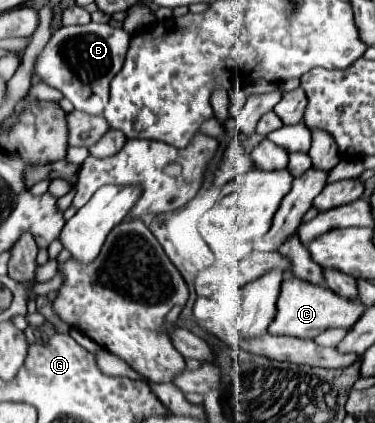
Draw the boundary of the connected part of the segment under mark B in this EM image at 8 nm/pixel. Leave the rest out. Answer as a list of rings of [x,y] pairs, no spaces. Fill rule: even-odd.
[[[89,22],[85,26],[61,26],[55,30],[35,60],[35,76],[47,86],[59,90],[75,110],[85,114],[103,114],[109,102],[109,84],[121,70],[129,50],[131,36],[121,28]]]

